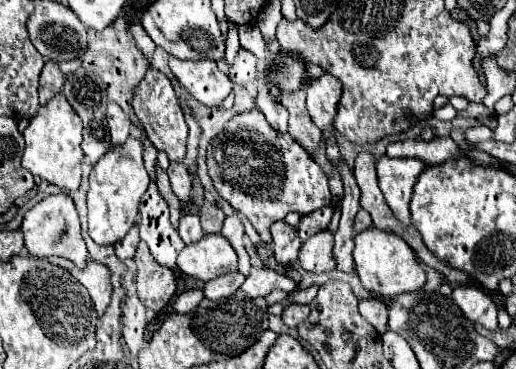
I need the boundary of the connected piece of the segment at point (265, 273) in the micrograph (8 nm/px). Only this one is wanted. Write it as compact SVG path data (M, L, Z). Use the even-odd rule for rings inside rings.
M251 268L251 274L247 276L247 280L241 286L241 290L249 298L267 296L271 290L285 290L287 294L291 294L291 292L295 292L295 288L297 288L297 284L291 278L287 278L285 274L279 274L275 270L269 270L269 268L261 268L261 270Z

